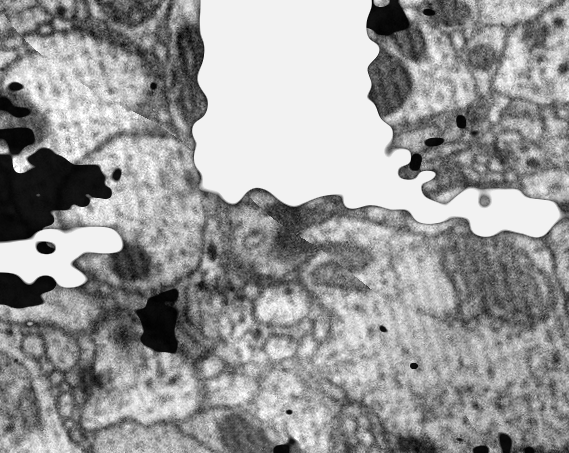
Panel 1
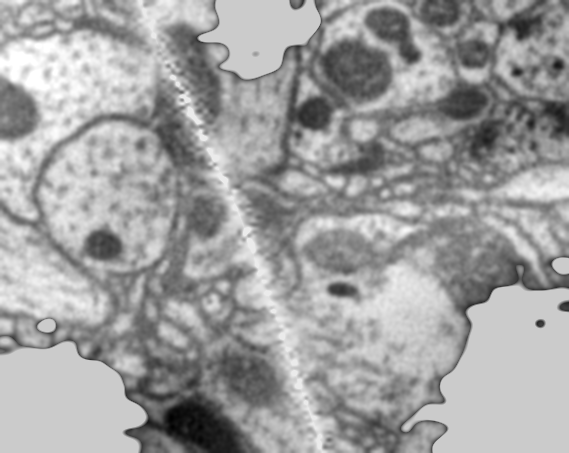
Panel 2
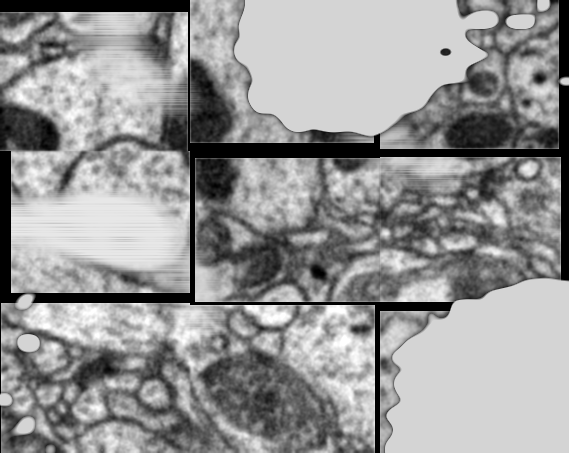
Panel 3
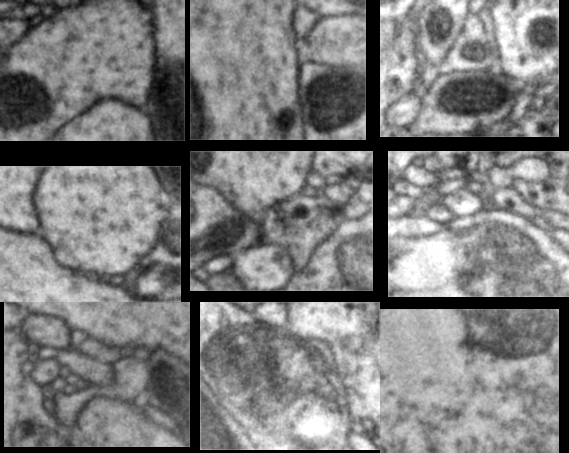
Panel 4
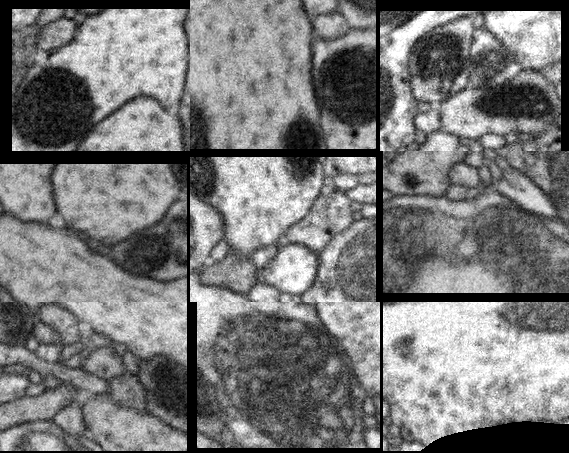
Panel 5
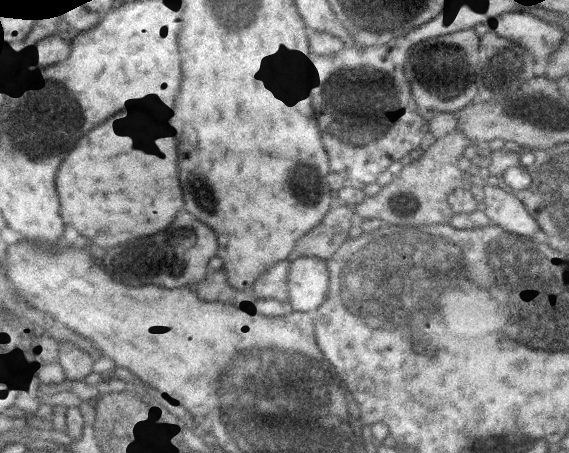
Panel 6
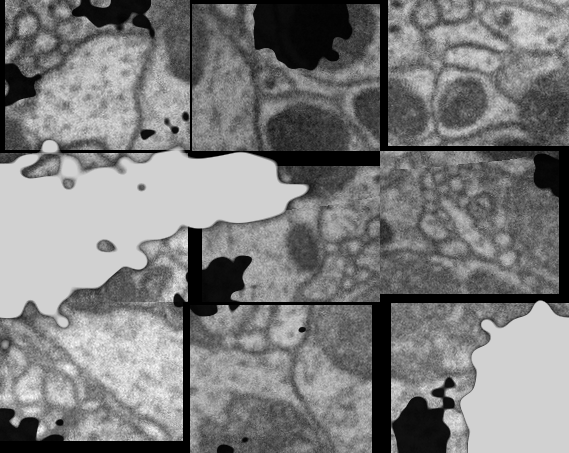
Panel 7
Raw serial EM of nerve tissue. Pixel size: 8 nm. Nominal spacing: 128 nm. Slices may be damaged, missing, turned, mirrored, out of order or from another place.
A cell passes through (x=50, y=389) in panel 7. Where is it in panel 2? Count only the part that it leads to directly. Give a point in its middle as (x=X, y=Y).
(x=32, y=339)

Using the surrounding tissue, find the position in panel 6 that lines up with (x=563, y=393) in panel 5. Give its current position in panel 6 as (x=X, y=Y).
(x=561, y=412)

